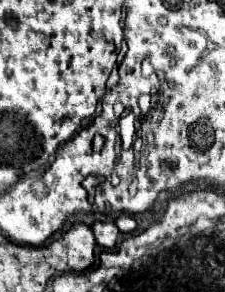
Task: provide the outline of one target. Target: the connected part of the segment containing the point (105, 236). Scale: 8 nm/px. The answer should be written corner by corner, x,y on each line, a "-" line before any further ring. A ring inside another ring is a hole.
112,221
94,223
92,231
94,231
94,235
96,235
96,243
98,243
100,247
106,247
106,249
112,249
112,247
116,245
116,241
118,241
118,235
120,235
116,223
112,223

